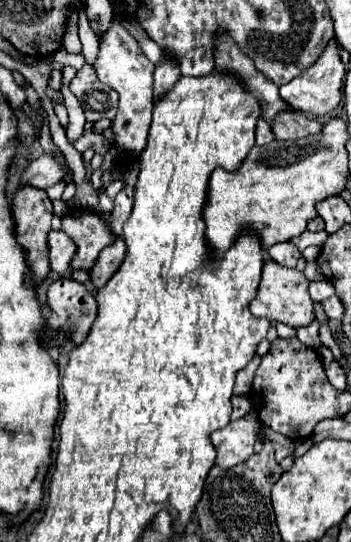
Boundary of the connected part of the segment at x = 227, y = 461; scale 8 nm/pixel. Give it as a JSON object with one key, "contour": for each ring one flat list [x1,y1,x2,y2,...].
{"contour":[[250,413,238,421,230,421,226,427,210,435,212,445,216,447,216,465,234,467,244,463,254,453,254,441,258,437,260,419,256,413]]}

